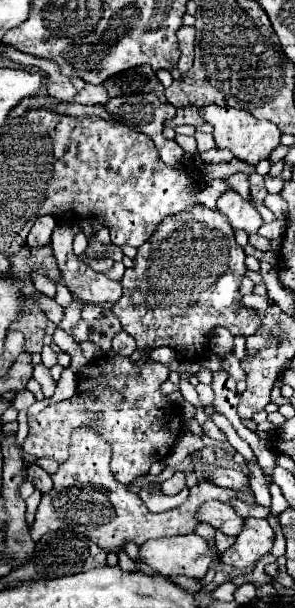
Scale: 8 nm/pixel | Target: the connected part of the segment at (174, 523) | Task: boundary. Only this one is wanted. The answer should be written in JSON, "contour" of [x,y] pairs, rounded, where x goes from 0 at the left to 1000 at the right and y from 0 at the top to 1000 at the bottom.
{"contour":[[[281,702],[247,711],[234,752],[214,765],[200,765],[193,778],[173,781],[180,804],[166,811],[146,811],[119,847],[119,860],[105,863],[105,887],[119,893],[159,873],[234,870],[295,880],[322,896],[336,896],[363,910],[403,910],[424,906],[424,896],[437,890],[478,896],[498,893],[505,887],[654,877],[668,863],[668,834],[681,834],[681,827],[708,821],[742,821],[756,827],[776,827],[783,817],[810,817],[837,827],[864,827],[858,811],[844,808],[783,808],[783,804],[729,801],[715,794],[668,794],[661,801],[647,801],[647,814],[620,831],[553,844],[512,844],[464,811],[451,811],[431,798],[397,794],[383,788],[383,778],[369,771],[369,755],[376,755],[376,735],[336,715]]]}

